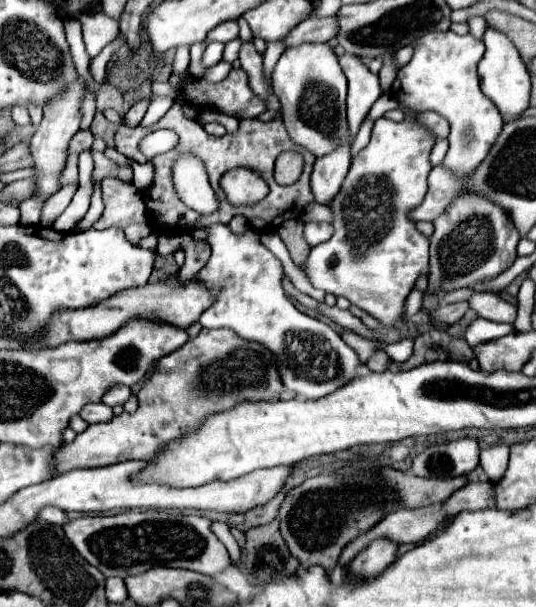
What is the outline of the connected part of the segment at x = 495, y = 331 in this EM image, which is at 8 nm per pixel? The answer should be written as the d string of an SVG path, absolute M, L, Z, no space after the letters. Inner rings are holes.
M477 319L475 323L471 323L467 327L467 333L465 333L465 341L469 343L471 349L475 349L477 345L481 343L487 343L495 337L505 337L509 333L513 333L513 325L509 323L493 323L493 321L485 321L485 319Z

